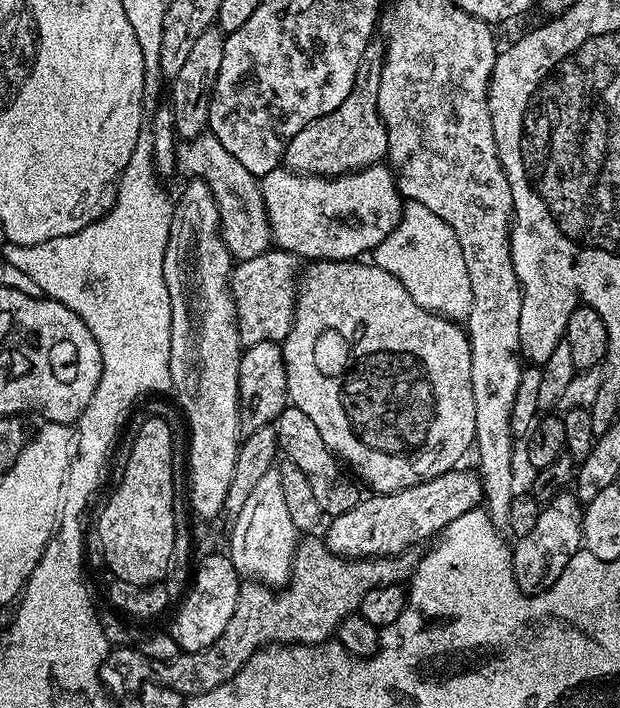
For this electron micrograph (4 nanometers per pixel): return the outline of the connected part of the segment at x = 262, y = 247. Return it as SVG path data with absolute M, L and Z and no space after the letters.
M205 130L193 140L185 140L179 145L176 154L179 171L185 172L185 177L205 180L214 194L214 202L220 215L220 237L233 261L239 262L246 258L258 258L258 254L269 251L274 241L270 222L266 214L266 206L262 202L260 181L218 138Z

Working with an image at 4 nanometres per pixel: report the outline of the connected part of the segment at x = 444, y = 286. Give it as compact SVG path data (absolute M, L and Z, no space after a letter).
M405 203L396 229L374 249L374 263L394 274L418 306L447 316L449 320L467 321L472 295L466 258L462 258L462 246L458 246L454 230L450 230L434 210L426 210L421 204Z

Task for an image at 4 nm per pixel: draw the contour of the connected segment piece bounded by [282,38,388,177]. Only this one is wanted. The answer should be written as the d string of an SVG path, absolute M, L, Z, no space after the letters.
M374 38L362 50L362 62L358 62L358 74L346 102L338 110L330 110L322 118L302 126L290 146L286 146L283 167L299 172L305 176L344 176L381 163L388 155L388 139L384 123L378 112L378 86L382 83L382 66L384 65L384 45Z

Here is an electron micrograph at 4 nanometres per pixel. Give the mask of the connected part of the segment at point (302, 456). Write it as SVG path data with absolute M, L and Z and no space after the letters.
M291 406L281 407L279 412L280 417L274 420L279 451L284 460L294 462L294 466L298 466L298 470L302 470L302 474L306 474L306 478L310 482L310 491L314 494L321 513L325 517L331 518L338 514L346 514L346 510L354 510L354 506L362 498L361 485L345 471L341 461L337 460L326 446L326 442L322 442L322 434L318 434L314 422L310 422L310 418L306 418L306 414L302 414L302 410Z

